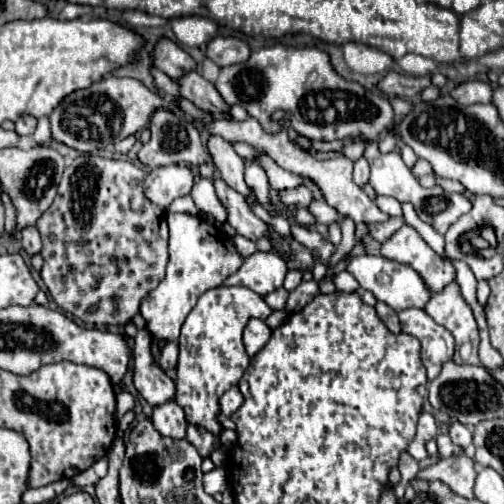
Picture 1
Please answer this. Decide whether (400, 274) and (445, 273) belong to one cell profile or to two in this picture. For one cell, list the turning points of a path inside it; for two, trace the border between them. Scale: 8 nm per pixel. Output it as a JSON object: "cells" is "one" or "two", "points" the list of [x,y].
{"cells":"two","points":[[381,255],[386,257],[386,259],[403,263],[415,269],[433,294]]}

